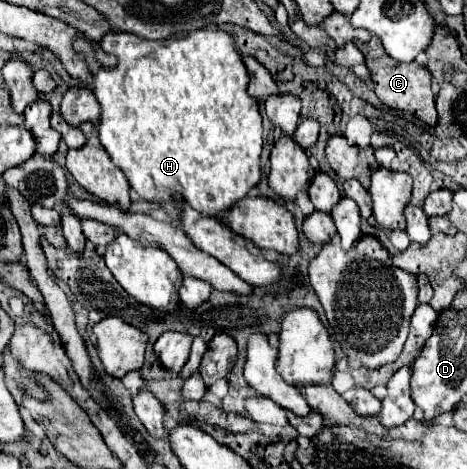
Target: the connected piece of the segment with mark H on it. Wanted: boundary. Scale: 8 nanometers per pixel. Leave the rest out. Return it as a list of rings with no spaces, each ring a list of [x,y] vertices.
[[[199,29],[157,41],[109,33],[103,39],[103,51],[117,57],[117,65],[111,69],[101,67],[94,45],[83,35],[73,39],[73,51],[85,59],[93,75],[91,89],[101,103],[101,119],[97,123],[99,141],[111,153],[111,161],[127,175],[129,185],[139,197],[171,209],[171,195],[179,193],[203,215],[215,217],[259,183],[259,155],[263,149],[261,113],[259,103],[247,95],[249,73],[231,33],[223,29]]]

